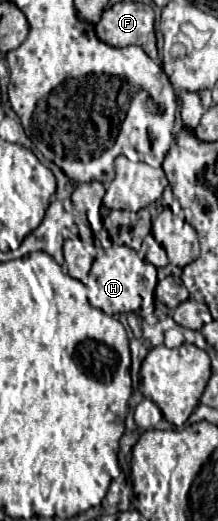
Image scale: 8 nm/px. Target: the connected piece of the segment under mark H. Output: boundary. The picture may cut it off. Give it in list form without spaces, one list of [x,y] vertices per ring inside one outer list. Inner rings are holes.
[[[111,246],[103,250],[91,266],[89,282],[87,282],[87,288],[89,288],[87,298],[93,308],[99,308],[109,316],[123,314],[123,312],[135,312],[135,310],[153,305],[156,285],[157,268],[153,264],[143,262],[137,252],[131,248]]]

